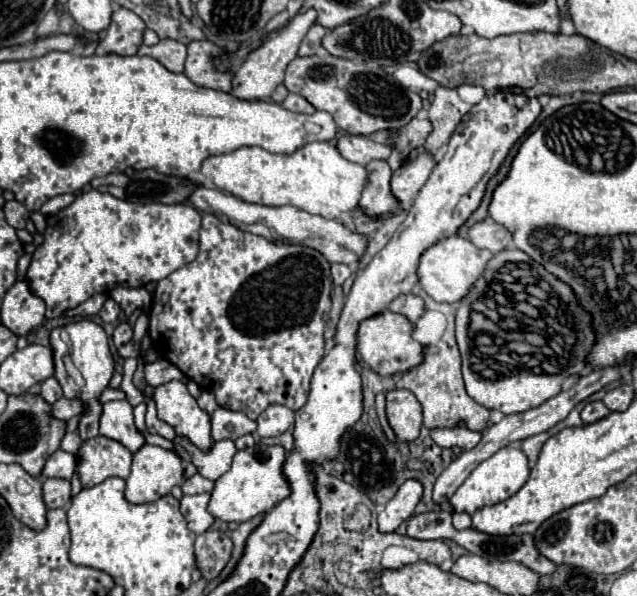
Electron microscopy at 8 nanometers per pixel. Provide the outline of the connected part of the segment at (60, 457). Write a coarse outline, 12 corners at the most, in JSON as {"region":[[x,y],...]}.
{"region":[[65,450],[47,458],[41,478],[69,480],[77,458]]}

